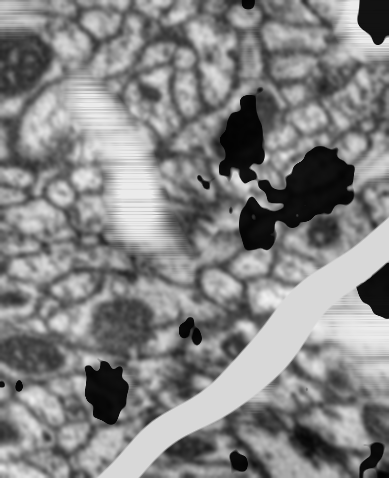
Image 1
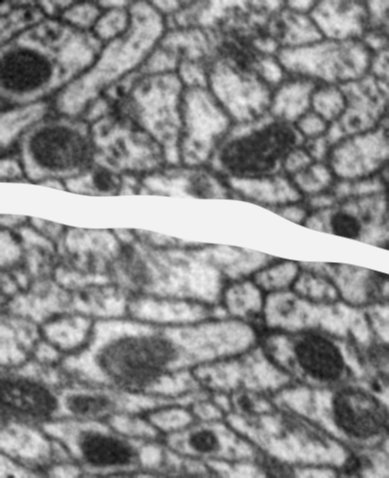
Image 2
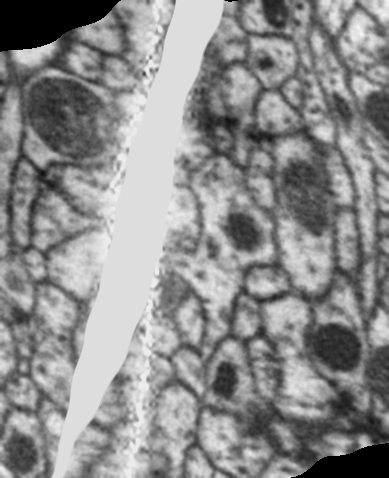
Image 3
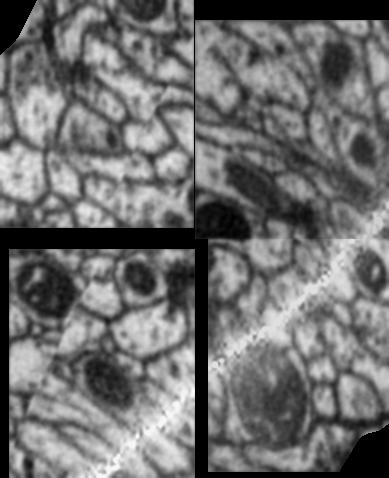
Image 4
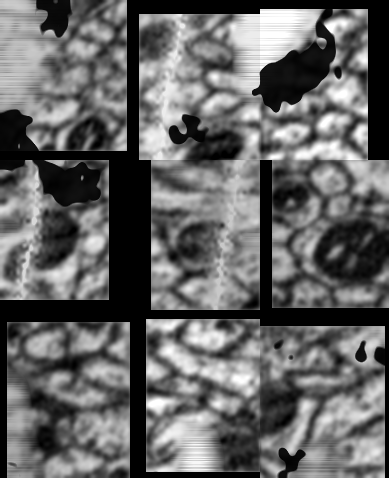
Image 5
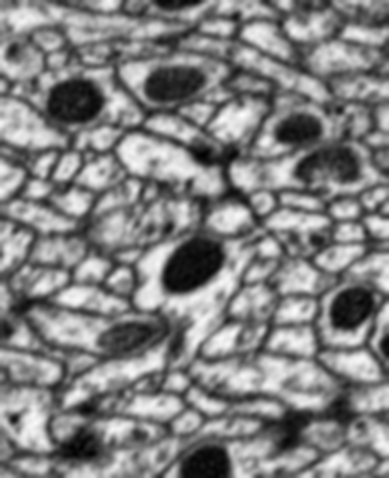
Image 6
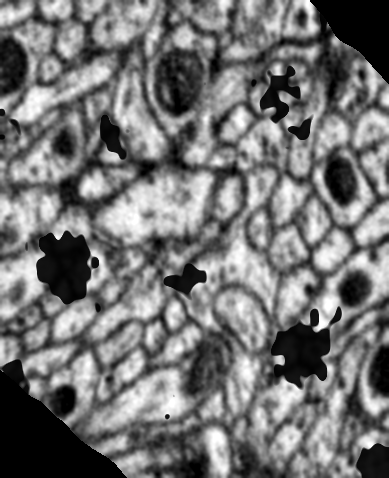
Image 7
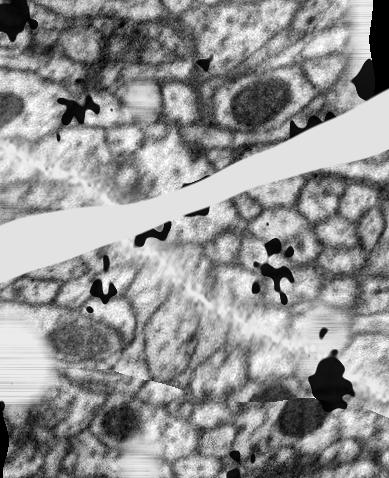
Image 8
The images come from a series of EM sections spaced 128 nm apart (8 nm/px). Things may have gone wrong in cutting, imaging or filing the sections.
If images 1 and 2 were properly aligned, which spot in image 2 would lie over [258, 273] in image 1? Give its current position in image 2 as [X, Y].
[275, 283]

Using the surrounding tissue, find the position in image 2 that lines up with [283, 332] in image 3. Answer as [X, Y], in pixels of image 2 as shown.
[296, 309]

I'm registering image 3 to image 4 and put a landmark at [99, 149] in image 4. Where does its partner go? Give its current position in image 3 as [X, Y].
[223, 357]

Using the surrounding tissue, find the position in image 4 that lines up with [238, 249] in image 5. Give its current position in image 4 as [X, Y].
[150, 376]

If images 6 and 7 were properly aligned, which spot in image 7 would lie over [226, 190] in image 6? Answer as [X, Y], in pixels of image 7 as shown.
[191, 183]

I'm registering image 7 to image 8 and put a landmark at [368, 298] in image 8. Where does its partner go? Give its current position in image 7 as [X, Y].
[336, 124]

